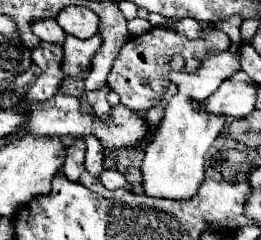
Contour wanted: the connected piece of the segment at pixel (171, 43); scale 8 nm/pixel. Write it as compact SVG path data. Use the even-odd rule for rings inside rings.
M164 27L150 29L148 33L144 33L140 37L132 37L124 43L118 57L114 59L108 85L112 91L116 91L120 95L120 103L124 107L128 107L130 111L136 111L136 113L144 113L146 109L158 105L162 95L166 93L166 89L170 85L170 79L168 79L170 61L172 61L174 53L180 53L182 57L190 57L190 65L200 69L200 63L202 63L202 59L208 57L208 53L218 55L220 51L226 51L228 47L230 47L230 39L220 29L210 31L208 35L196 39L196 41L190 41L184 35L178 35Z

